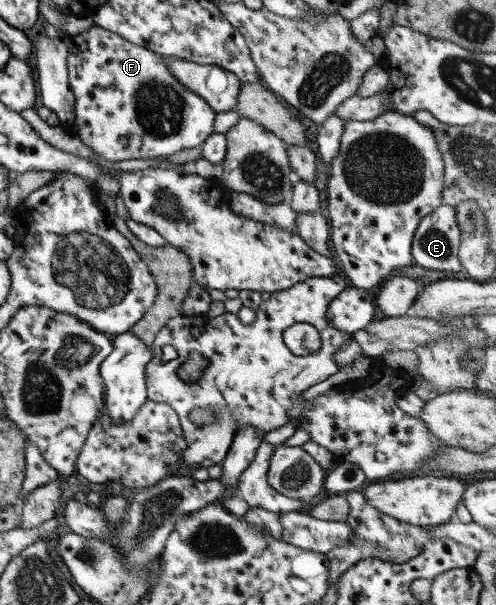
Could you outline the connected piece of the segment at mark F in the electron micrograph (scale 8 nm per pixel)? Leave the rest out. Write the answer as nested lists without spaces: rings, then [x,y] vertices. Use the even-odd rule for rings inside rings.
[[[92,25],[90,28],[83,30],[76,34],[66,38],[69,41],[68,55],[66,58],[66,69],[68,70],[68,85],[71,92],[74,94],[74,122],[69,129],[72,134],[85,145],[88,146],[93,152],[96,152],[99,156],[105,157],[108,161],[115,162],[120,160],[129,159],[170,159],[175,153],[180,150],[190,148],[200,148],[203,141],[213,134],[214,129],[214,116],[216,112],[211,110],[211,107],[194,92],[187,90],[181,82],[179,82],[166,67],[163,57],[160,57],[157,53],[151,52],[142,46],[135,46],[128,40],[121,38],[118,34],[109,32],[100,26]]]

